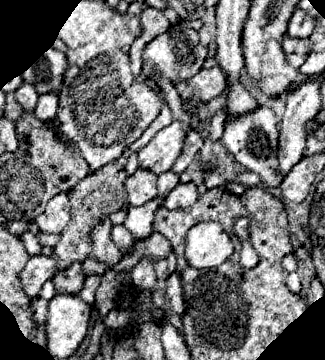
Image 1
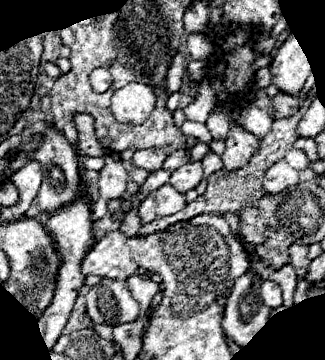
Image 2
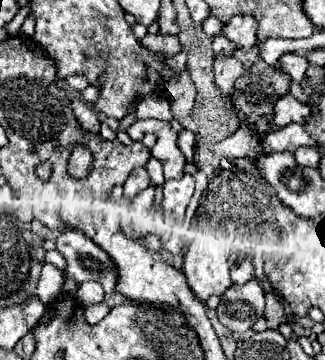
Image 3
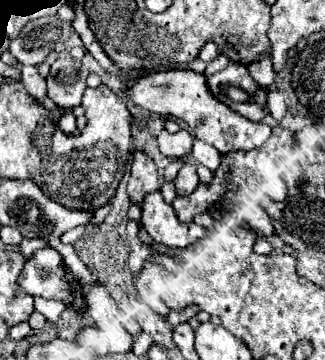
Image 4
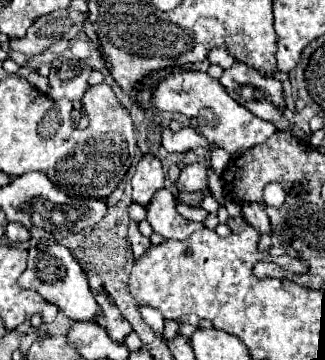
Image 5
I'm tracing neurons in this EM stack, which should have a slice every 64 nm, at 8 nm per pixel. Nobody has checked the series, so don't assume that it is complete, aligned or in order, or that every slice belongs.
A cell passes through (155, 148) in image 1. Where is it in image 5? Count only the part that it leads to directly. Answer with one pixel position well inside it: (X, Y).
(148, 179)

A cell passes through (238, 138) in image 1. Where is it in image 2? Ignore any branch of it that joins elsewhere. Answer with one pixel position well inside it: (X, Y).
(56, 157)

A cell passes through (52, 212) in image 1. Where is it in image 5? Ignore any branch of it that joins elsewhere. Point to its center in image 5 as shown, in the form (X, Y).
(116, 326)

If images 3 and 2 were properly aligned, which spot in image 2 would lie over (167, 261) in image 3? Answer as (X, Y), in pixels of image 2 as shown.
(100, 221)

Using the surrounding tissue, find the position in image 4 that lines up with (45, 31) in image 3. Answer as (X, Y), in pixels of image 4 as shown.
(313, 301)

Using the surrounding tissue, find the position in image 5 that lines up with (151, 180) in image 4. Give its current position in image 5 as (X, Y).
(155, 176)

